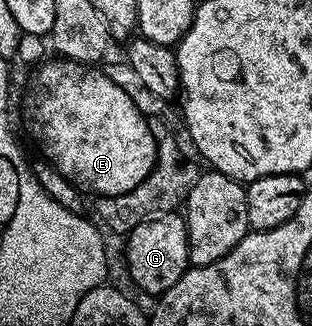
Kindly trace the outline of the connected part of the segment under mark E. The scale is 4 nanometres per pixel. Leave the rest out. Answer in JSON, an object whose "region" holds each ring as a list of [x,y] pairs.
{"region":[[[51,59],[44,60],[38,66],[39,74],[35,77],[35,137],[44,145],[42,156],[50,162],[50,165],[55,168],[67,181],[71,181],[75,188],[82,191],[84,194],[93,193],[96,198],[107,196],[123,196],[127,192],[133,191],[138,184],[153,171],[155,158],[158,155],[157,142],[154,139],[152,131],[149,131],[147,126],[147,118],[141,111],[134,106],[133,99],[129,97],[117,86],[112,79],[106,77],[102,68],[96,67],[91,63],[80,63],[78,61],[69,61],[66,59]]]}

